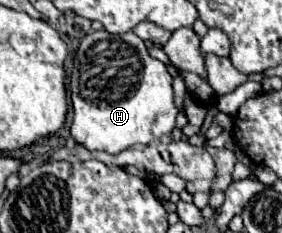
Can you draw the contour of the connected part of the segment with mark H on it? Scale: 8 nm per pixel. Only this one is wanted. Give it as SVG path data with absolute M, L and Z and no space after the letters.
M106 29L88 33L80 41L74 67L78 69L78 85L70 87L74 105L70 133L86 149L116 155L134 143L160 139L176 127L178 109L174 103L172 77L166 65L148 53L136 33L114 35Z

